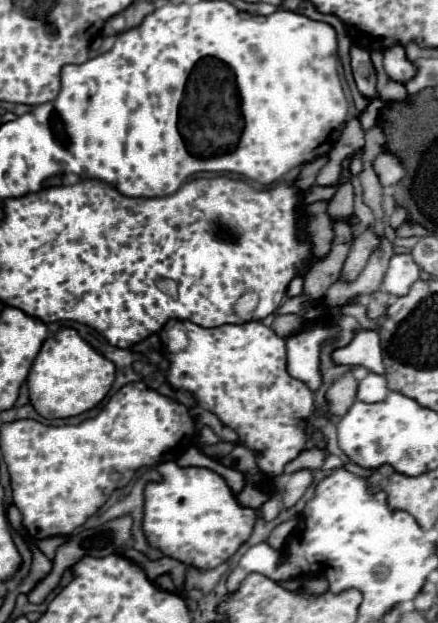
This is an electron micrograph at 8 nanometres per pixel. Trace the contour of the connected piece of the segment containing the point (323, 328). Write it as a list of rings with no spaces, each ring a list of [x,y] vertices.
[[[317,323],[313,329],[287,337],[287,367],[289,375],[295,379],[301,379],[311,391],[315,391],[321,385],[319,375],[319,351],[321,343],[337,333],[331,325]]]

